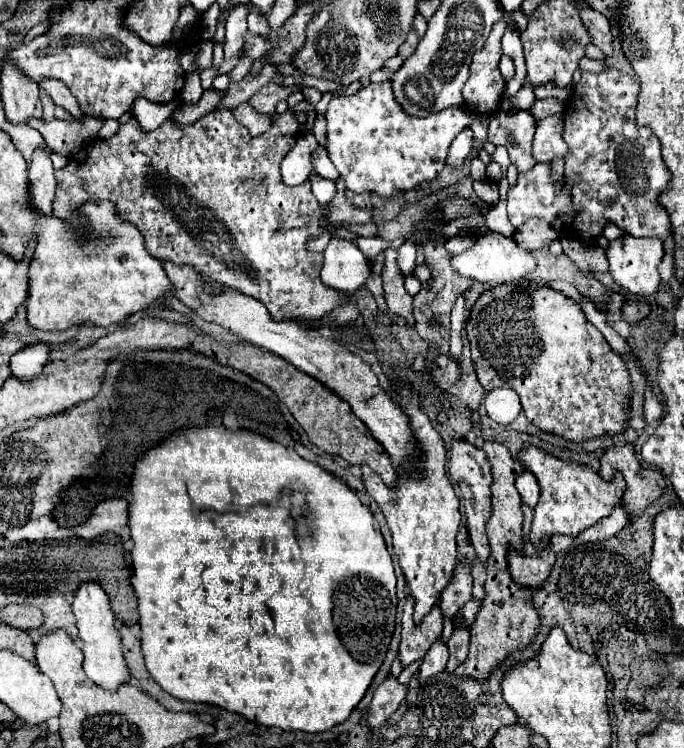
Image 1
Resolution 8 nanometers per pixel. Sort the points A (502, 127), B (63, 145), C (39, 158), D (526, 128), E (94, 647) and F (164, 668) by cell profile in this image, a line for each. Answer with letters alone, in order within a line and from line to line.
A D
B
C
E
F

